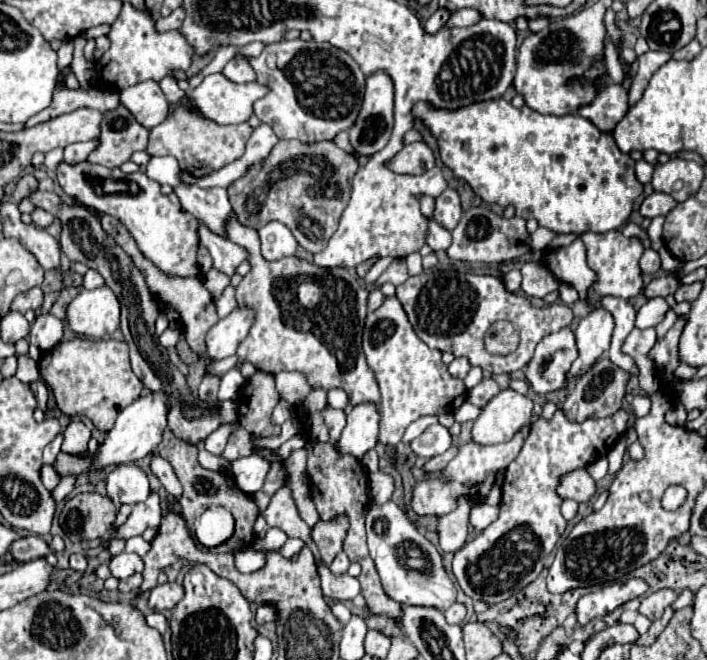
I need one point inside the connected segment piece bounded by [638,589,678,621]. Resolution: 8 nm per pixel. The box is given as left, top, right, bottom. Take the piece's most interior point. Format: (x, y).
(652, 605)

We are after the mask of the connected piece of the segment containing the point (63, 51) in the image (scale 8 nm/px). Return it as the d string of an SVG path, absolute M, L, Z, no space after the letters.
M64 41L62 43L62 47L58 49L58 67L60 69L64 69L64 67L68 67L70 65L70 61L72 61L72 41Z

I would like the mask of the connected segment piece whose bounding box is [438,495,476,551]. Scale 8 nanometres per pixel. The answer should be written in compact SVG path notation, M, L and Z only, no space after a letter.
M462 495L458 497L458 505L452 513L444 515L438 523L438 535L440 535L440 547L444 551L458 551L466 543L466 529L468 529L468 515L476 503Z

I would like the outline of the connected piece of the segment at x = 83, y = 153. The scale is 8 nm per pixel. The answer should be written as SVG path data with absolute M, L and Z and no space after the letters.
M92 139L92 141L86 141L86 143L74 143L74 145L68 145L64 149L64 161L66 163L78 163L78 161L84 161L96 147L98 147L98 139Z

